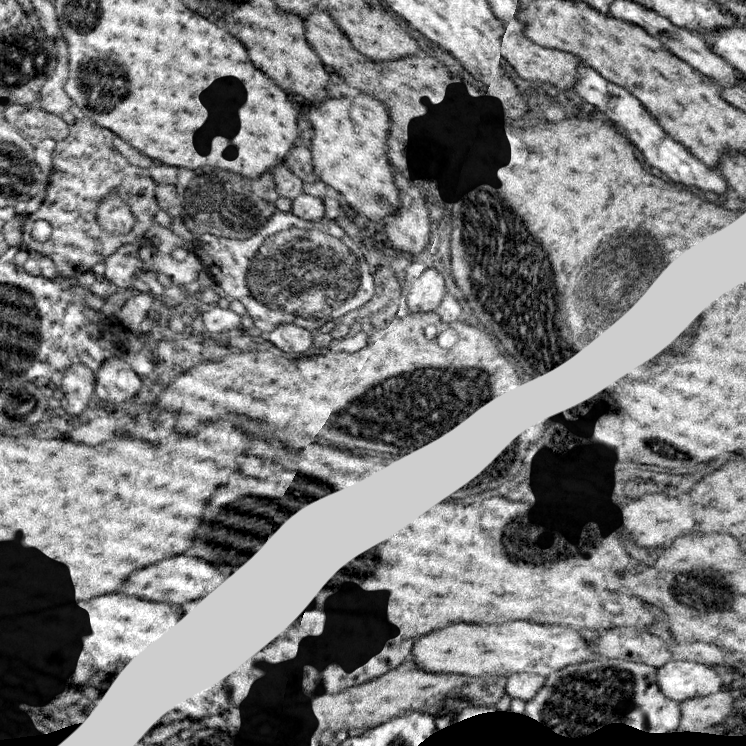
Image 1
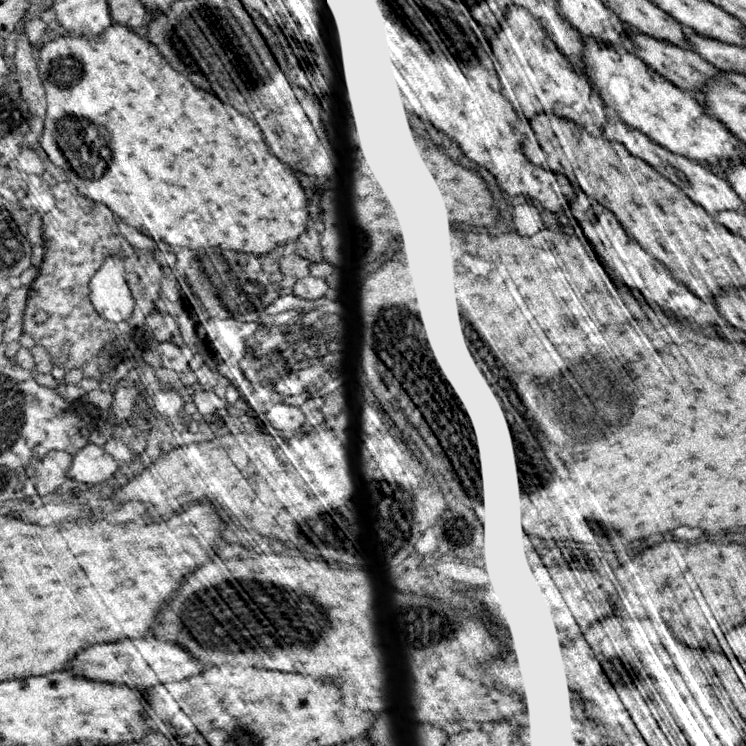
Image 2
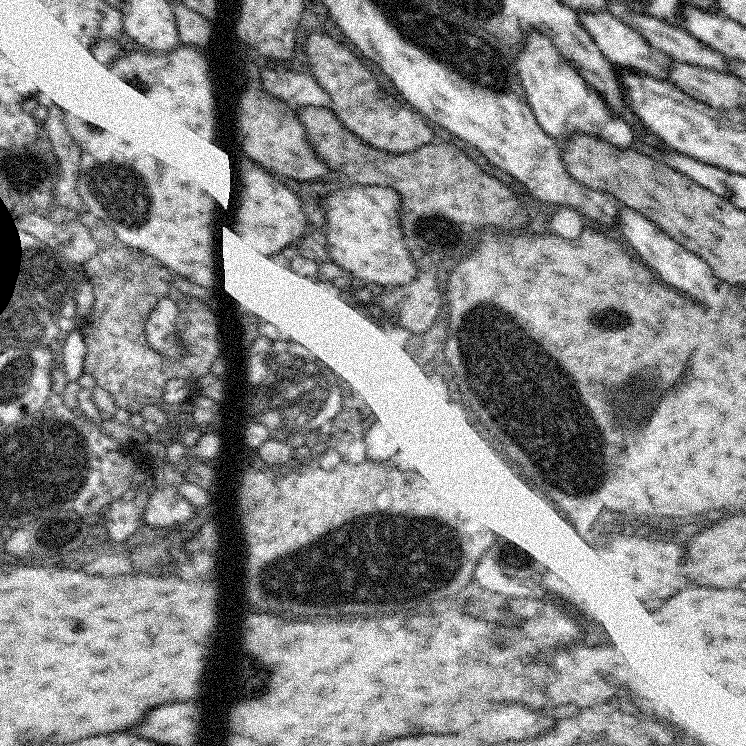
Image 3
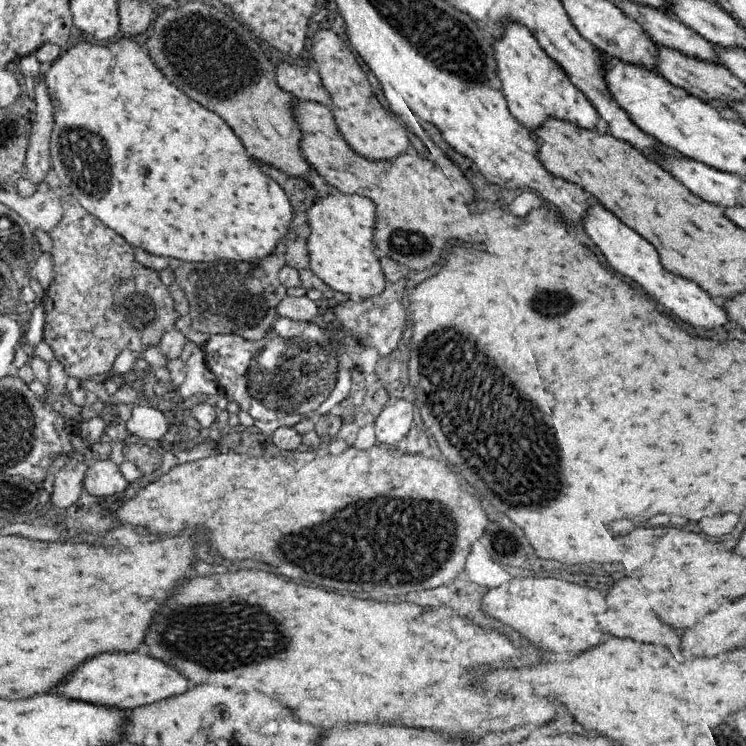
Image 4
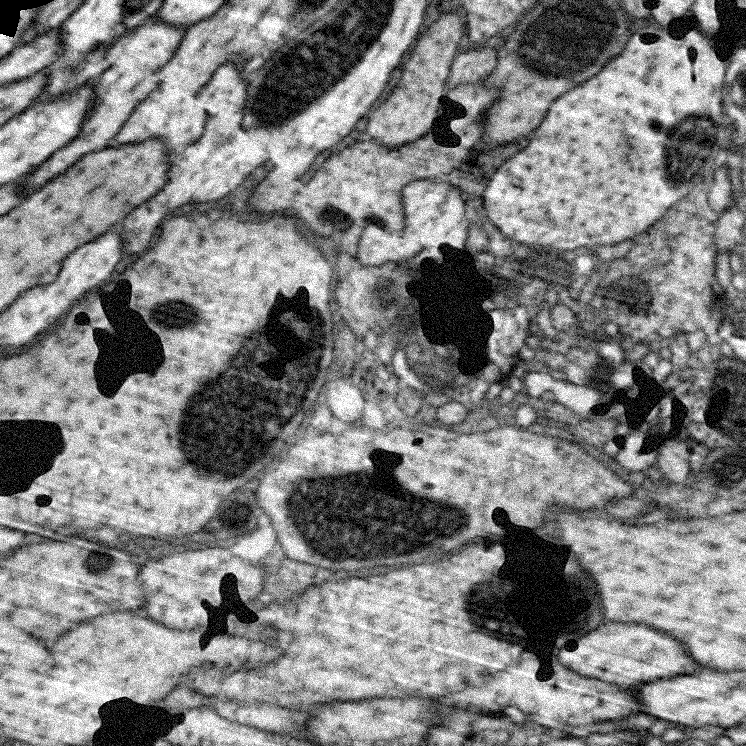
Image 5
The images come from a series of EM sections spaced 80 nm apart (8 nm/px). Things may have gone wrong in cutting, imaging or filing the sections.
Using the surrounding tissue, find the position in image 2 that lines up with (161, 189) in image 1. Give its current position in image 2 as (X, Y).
(159, 270)

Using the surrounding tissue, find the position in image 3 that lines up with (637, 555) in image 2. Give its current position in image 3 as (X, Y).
(715, 527)

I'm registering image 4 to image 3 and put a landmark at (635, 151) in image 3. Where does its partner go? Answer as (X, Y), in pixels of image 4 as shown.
(597, 128)

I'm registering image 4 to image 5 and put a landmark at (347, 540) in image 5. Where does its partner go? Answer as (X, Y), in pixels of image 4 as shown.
(390, 566)

